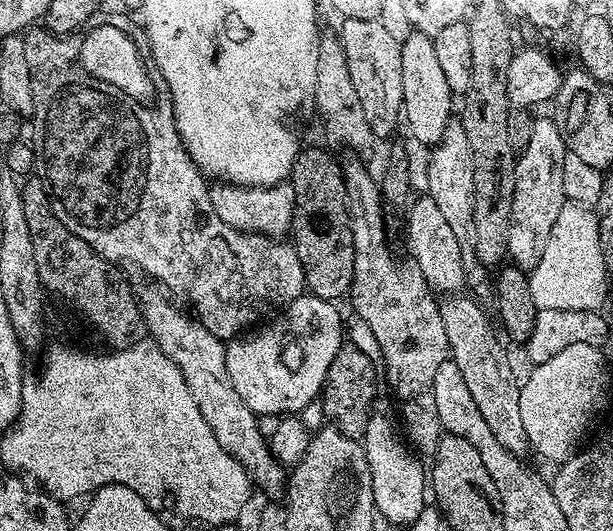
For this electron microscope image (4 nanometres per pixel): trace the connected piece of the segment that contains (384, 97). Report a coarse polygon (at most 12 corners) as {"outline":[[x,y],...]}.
{"outline":[[380,19],[339,38],[378,139],[403,121],[403,55]]}

